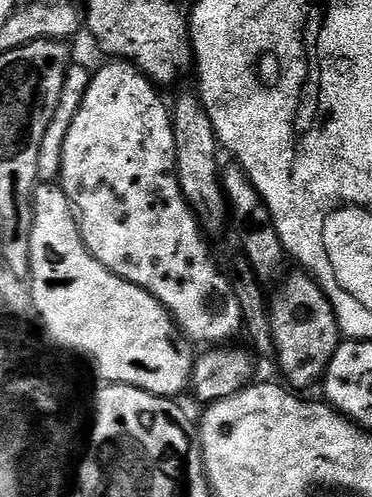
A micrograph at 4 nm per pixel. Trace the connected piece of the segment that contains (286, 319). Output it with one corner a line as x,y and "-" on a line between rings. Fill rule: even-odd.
298,273
289,278
281,293
269,303
269,319
283,378
294,390
311,386
324,376
343,340
331,303
312,276

